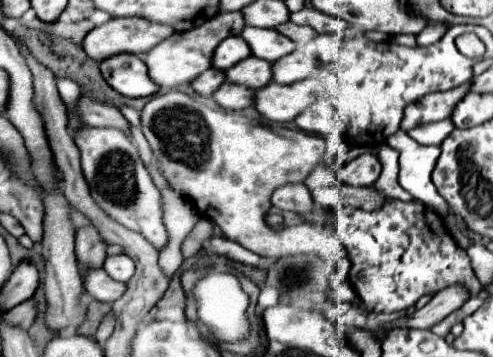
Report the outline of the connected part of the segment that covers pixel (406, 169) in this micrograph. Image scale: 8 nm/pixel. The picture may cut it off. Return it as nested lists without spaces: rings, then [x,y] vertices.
[[[398,130],[388,144],[400,150],[400,186],[414,198],[420,198],[428,208],[446,214],[448,204],[434,188],[430,174],[440,156],[440,146],[424,146],[412,140],[406,132]]]

